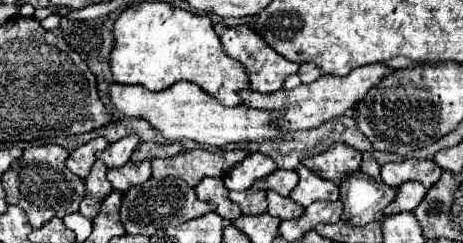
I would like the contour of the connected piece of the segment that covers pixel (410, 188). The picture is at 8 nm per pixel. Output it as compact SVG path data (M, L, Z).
M407 181L397 189L397 197L391 205L387 205L387 209L383 211L383 215L395 215L395 213L403 213L403 211L413 211L425 197L427 189L423 185L419 185L417 181Z

